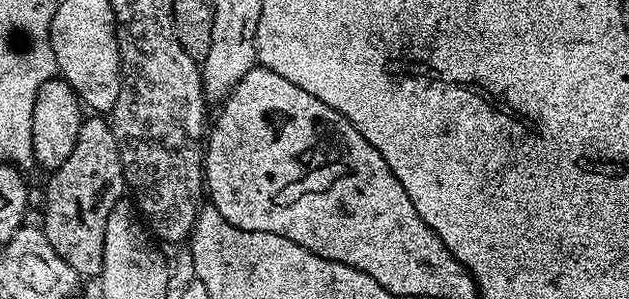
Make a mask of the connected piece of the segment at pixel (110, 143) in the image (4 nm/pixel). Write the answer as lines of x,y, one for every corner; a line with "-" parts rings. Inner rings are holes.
88,117
83,120
73,152
60,168
47,176
48,188
44,191
44,222
42,222
44,233
58,256
62,257
80,277
100,275
103,269
106,221
109,220
111,209
122,199
126,191
124,166
120,160
120,146
112,132
111,122
104,117
92,118
96,119

